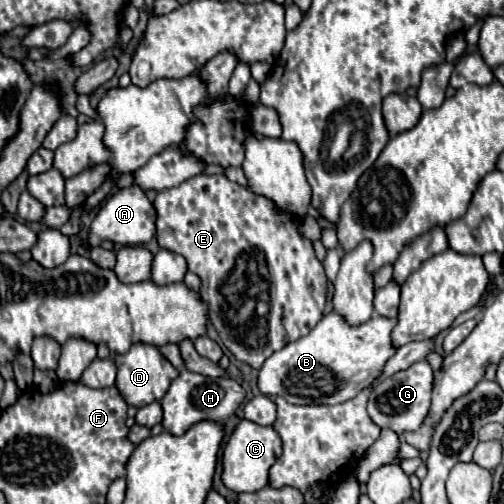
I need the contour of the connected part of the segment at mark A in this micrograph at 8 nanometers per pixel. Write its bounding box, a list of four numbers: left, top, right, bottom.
[88,184,156,246]

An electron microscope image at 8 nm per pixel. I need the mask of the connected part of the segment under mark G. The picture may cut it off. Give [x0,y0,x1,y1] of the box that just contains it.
[368,362,432,432]

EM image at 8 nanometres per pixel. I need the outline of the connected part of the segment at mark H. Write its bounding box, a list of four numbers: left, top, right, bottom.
[160,370,244,434]

